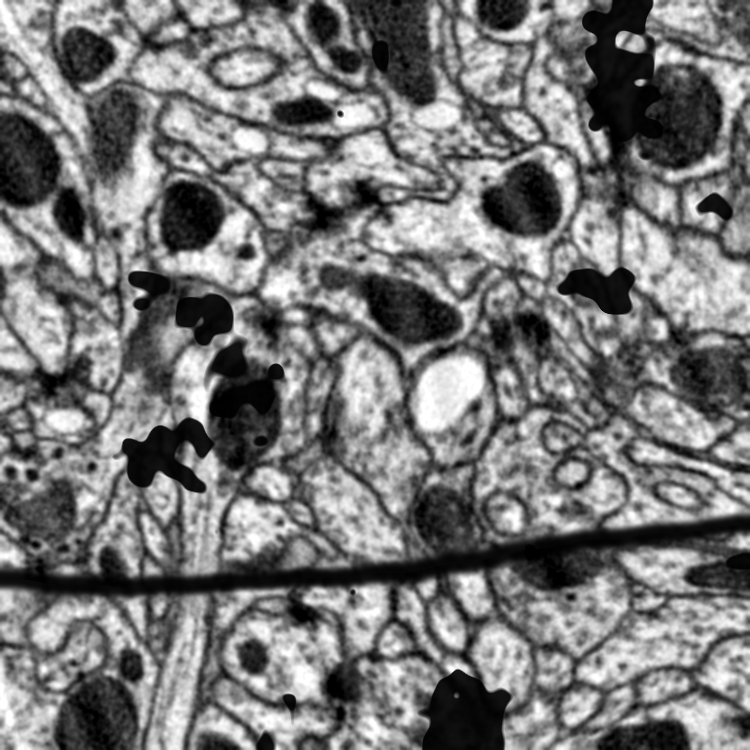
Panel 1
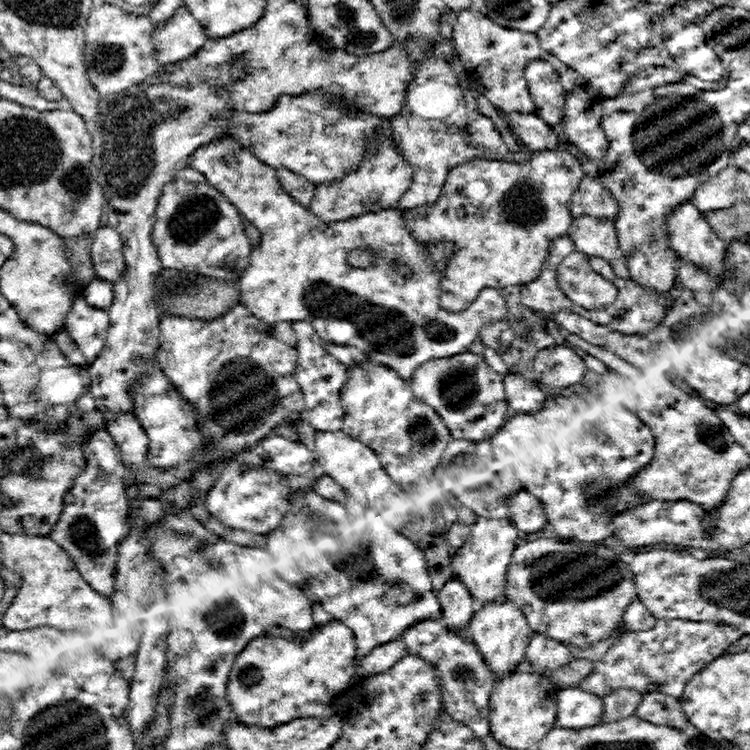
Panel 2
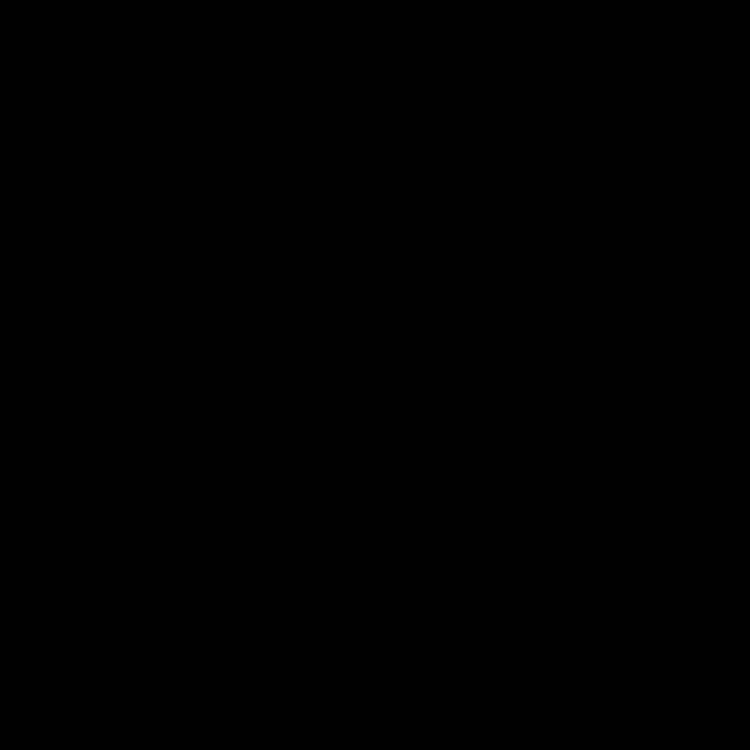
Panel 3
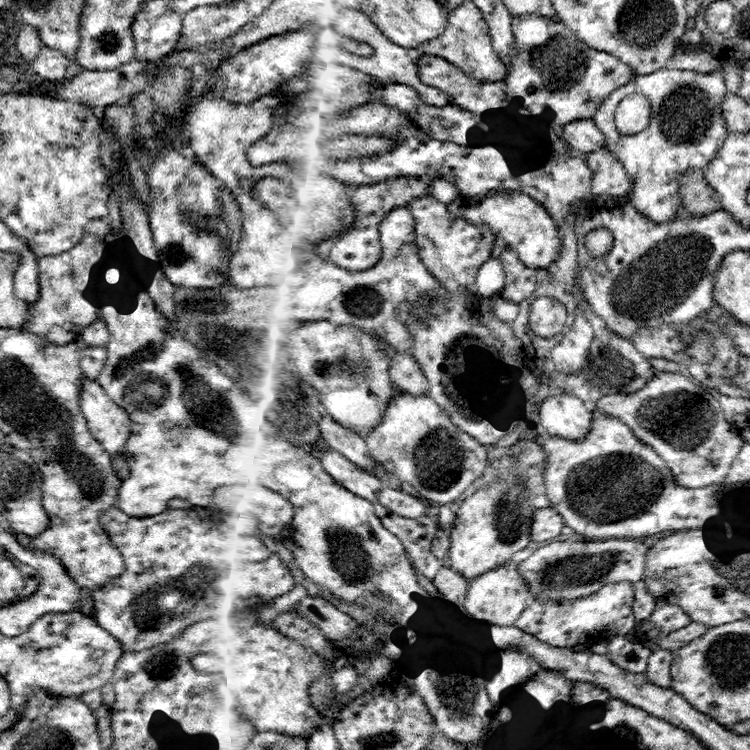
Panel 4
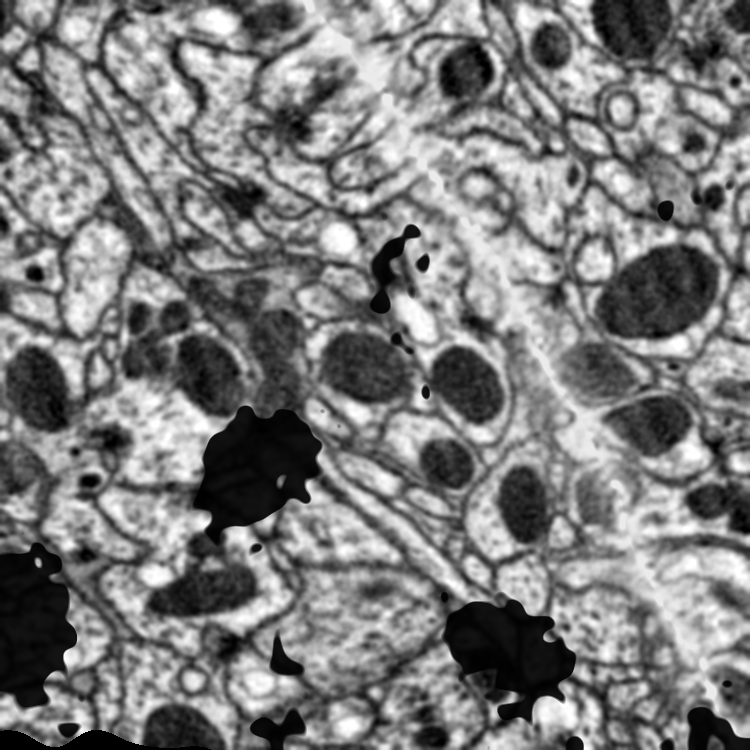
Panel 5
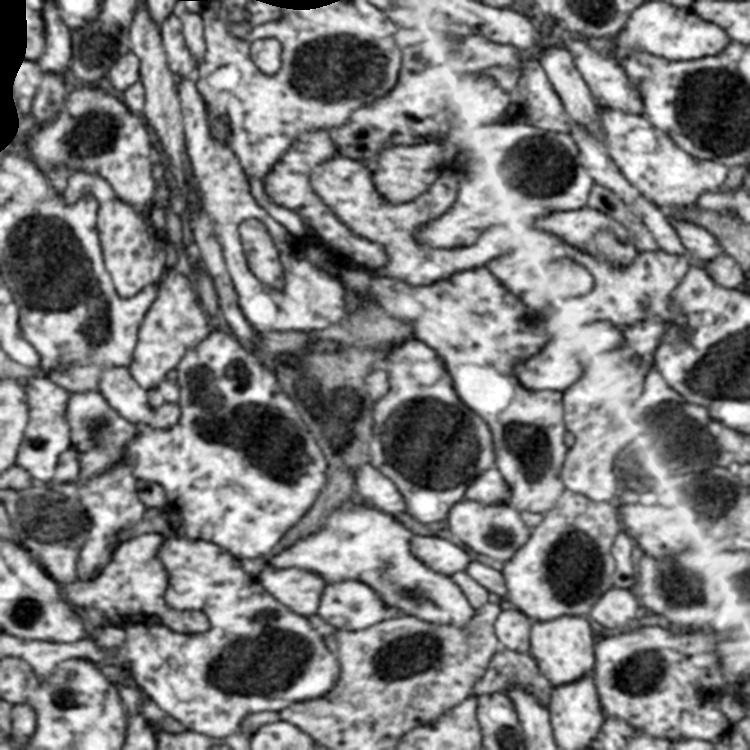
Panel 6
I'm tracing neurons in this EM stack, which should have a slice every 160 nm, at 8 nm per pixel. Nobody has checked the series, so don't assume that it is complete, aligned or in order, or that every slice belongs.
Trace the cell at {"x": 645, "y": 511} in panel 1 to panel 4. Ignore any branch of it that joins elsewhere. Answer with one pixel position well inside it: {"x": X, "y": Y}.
{"x": 677, "y": 417}

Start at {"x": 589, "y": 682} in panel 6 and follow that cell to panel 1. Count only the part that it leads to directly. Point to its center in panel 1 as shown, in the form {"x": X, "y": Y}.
{"x": 522, "y": 738}

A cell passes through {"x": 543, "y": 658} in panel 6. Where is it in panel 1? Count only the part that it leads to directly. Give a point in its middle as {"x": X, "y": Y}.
{"x": 504, "y": 659}

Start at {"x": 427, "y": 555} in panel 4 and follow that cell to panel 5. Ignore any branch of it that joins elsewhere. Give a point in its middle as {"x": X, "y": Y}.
{"x": 437, "y": 529}

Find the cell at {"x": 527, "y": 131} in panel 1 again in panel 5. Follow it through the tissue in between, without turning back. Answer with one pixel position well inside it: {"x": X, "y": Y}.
{"x": 584, "y": 134}

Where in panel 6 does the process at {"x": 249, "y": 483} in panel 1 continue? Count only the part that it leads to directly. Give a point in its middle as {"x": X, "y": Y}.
{"x": 443, "y": 557}

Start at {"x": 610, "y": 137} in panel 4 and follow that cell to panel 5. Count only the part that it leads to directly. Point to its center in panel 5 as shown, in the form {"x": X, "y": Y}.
{"x": 661, "y": 121}

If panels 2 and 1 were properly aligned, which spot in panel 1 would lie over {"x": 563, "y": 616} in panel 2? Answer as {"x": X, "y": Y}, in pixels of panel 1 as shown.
{"x": 566, "y": 608}

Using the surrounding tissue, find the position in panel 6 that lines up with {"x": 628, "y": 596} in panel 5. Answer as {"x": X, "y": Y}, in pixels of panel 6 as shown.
{"x": 683, "y": 681}

